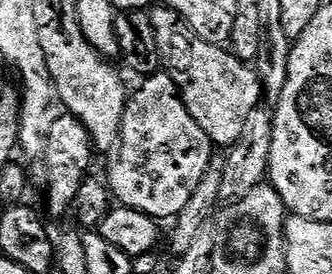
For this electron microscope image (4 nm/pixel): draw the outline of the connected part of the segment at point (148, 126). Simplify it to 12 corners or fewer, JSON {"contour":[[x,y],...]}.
{"contour":[[165,71],[129,94],[104,180],[118,205],[184,211],[212,143]]}

